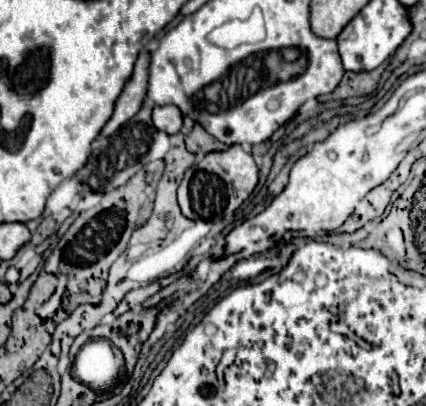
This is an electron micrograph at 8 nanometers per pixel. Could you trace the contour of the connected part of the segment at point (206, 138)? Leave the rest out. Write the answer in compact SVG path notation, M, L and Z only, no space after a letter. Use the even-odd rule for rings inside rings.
M196 123L194 129L192 129L192 133L186 137L186 149L188 149L190 153L198 153L198 151L210 153L210 151L216 149L216 139L214 139L210 133L206 133L206 131L202 129L202 125Z

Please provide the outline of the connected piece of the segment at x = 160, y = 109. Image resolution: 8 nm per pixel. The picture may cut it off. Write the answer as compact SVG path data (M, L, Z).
M156 105L152 121L160 131L166 131L170 135L182 129L182 113L180 109L176 109L176 105Z

